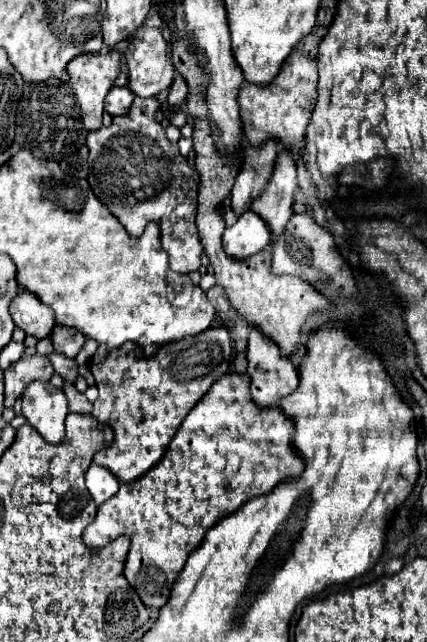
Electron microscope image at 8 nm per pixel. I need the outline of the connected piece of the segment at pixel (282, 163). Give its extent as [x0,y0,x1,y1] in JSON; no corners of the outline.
[252,149,298,239]

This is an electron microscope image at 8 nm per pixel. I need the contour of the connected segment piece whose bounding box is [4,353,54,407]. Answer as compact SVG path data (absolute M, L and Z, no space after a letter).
M28 355L22 357L20 361L16 361L14 365L10 365L4 371L4 383L6 383L6 407L12 407L16 403L16 399L24 393L24 389L40 379L40 381L50 381L50 377L54 375L52 363L48 359L48 355Z

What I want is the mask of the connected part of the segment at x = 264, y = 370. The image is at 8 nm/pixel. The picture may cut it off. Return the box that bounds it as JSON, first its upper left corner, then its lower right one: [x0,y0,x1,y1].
[246,327,298,407]

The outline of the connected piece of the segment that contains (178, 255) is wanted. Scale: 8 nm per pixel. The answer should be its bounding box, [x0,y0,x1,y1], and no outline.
[86,97,202,273]

